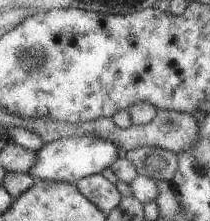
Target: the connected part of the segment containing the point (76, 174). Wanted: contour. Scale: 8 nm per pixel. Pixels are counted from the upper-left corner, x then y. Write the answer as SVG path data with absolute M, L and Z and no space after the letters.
M87 136L59 138L44 144L34 152L34 162L27 170L27 174L35 180L73 184L78 182L78 179L91 174L99 174L102 169L108 168L117 159L116 150L115 144L107 140Z

